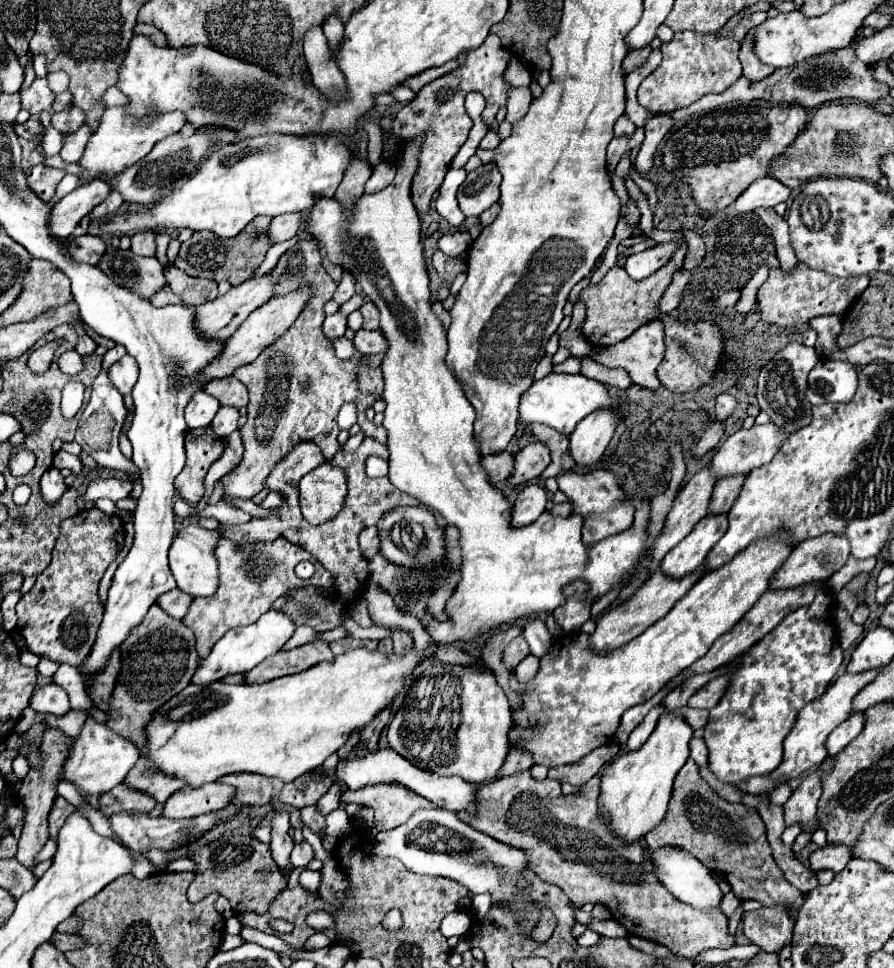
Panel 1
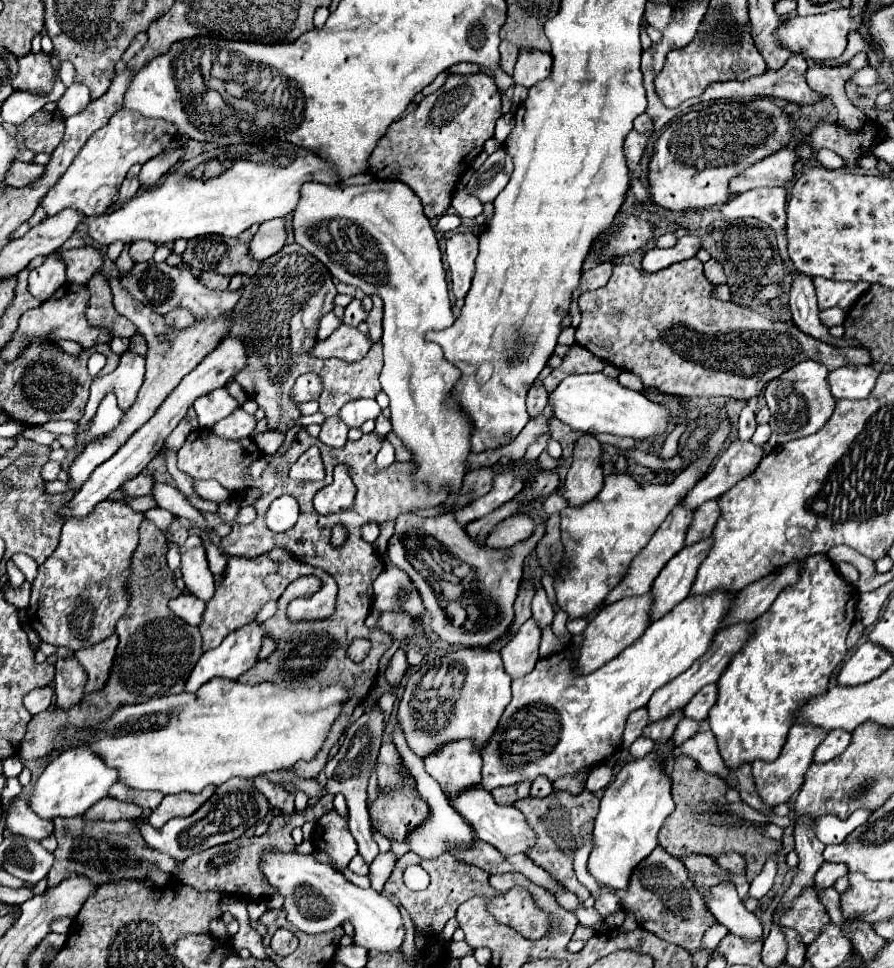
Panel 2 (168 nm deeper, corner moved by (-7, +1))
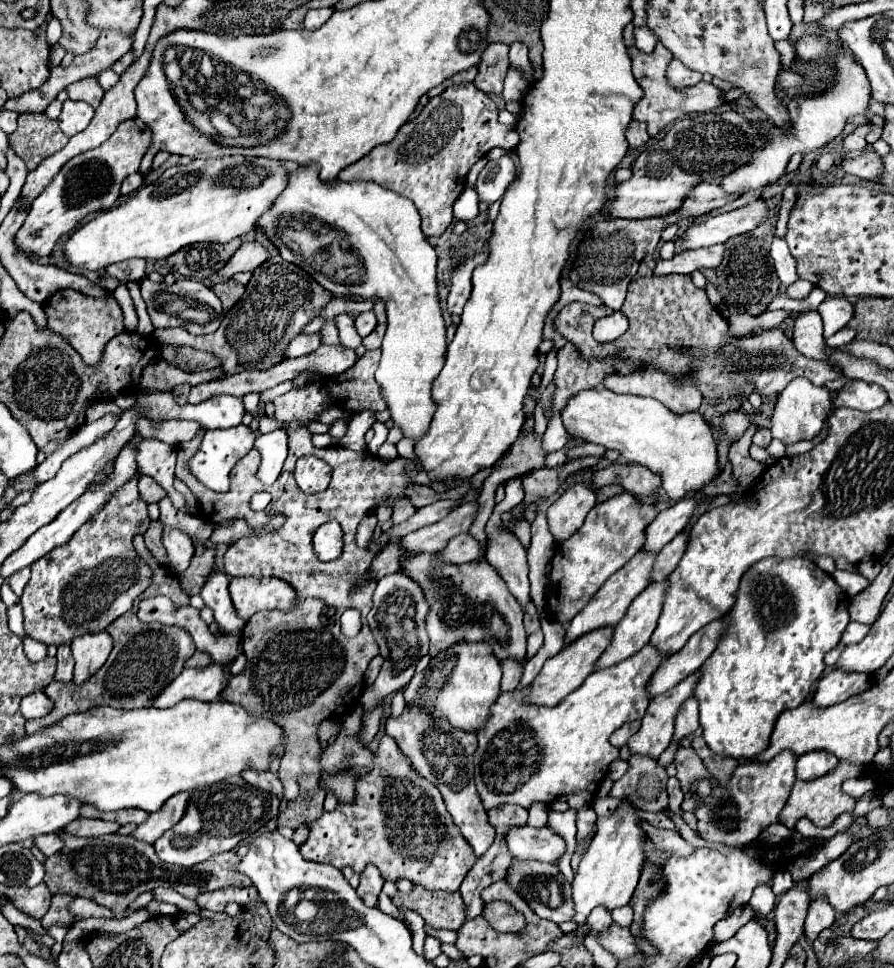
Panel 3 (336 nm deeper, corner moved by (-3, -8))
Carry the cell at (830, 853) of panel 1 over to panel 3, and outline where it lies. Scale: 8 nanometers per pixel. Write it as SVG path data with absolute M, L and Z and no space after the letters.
M822 895L822 897L818 897L818 901L810 903L810 911L808 911L806 925L804 925L804 937L808 941L812 941L822 929L830 927L832 923L834 923L834 909Z

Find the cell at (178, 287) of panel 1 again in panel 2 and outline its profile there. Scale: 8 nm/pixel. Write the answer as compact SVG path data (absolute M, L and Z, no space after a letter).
M202 272L200 278L210 290L218 290L218 292L228 290L228 284L230 284L230 276L222 276L222 274L214 274L214 272Z

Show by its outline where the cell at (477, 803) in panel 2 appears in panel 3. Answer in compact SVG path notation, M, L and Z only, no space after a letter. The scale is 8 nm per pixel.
M530 825L508 829L506 845L514 861L546 861L556 863L566 851L566 843L550 827L534 829Z

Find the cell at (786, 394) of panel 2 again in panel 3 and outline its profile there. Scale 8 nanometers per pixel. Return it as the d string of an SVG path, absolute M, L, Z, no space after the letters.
M796 377L794 381L790 381L788 387L776 395L776 401L774 401L772 427L770 427L772 437L780 439L782 443L796 443L802 439L814 439L822 431L826 417L832 411L830 395L832 393L826 387L816 387L806 377Z

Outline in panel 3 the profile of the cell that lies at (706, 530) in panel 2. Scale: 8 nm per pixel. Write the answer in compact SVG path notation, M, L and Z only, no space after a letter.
M682 531L678 537L674 537L658 555L658 561L654 563L654 581L660 581L660 579L666 579L674 567L678 567L682 555L686 553L686 547L688 547L688 541L690 541L690 533Z

